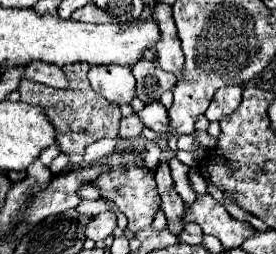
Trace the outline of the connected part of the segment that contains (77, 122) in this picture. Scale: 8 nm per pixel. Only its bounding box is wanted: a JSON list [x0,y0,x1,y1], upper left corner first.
[19,62,121,160]

